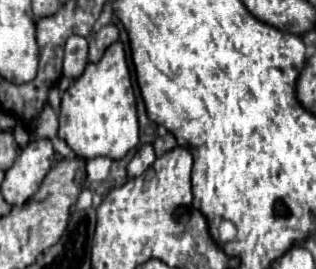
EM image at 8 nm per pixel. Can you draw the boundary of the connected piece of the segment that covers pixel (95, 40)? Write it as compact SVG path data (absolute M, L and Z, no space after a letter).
M106 24L96 34L92 34L88 38L88 42L90 42L90 62L98 62L102 58L104 50L116 40L118 40L118 28L114 24Z

